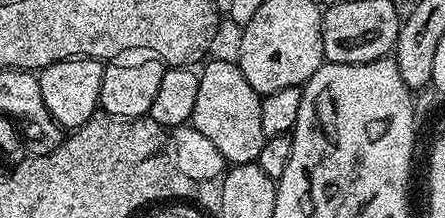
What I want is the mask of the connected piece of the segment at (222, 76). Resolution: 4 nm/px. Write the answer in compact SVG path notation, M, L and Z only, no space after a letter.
M209 59L199 74L199 94L195 97L191 126L219 149L226 164L255 163L266 140L263 121L259 118L262 96L247 85L247 77L243 77L236 63Z

